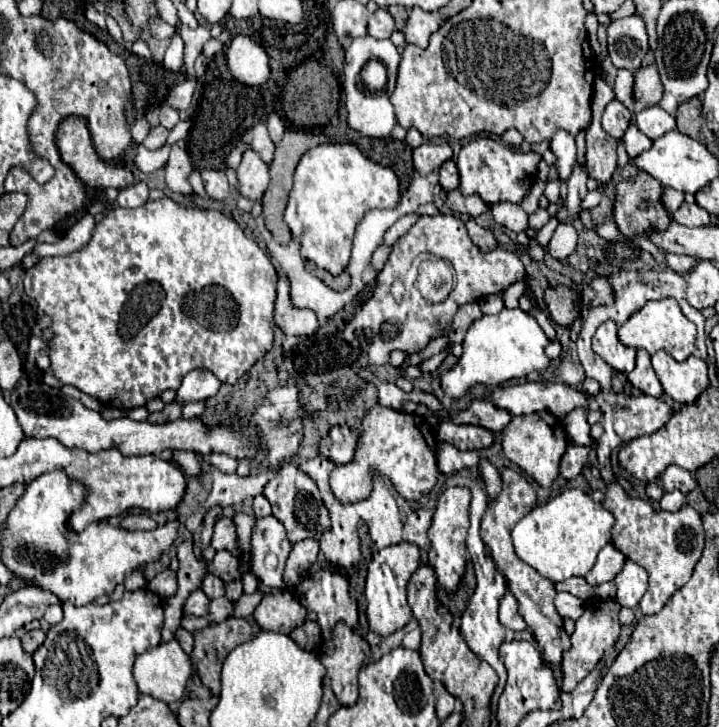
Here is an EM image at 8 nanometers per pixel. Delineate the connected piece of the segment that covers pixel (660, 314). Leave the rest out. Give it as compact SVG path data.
M664 298L656 302L646 302L638 312L634 312L620 328L618 338L626 346L644 348L648 354L654 354L656 350L666 350L674 360L684 362L694 352L694 340L696 340L696 328L694 322L686 320L682 314L678 302L674 298Z

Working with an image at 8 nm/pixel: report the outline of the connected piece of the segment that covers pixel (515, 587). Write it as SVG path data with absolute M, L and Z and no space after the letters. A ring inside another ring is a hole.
M510 468L502 470L502 482L504 484L502 484L500 496L494 502L488 504L486 516L484 516L482 526L480 526L480 534L482 534L484 544L490 548L490 554L494 556L494 560L498 564L498 570L506 576L508 586L510 586L512 594L516 596L518 604L520 604L520 614L526 620L526 624L530 626L530 630L534 632L536 644L542 648L544 660L548 664L556 666L562 660L564 650L570 648L570 638L564 632L562 618L558 616L558 612L554 608L554 602L552 602L554 596L556 596L556 590L554 590L550 580L540 576L534 568L530 568L524 560L520 560L516 556L514 546L512 546L512 536L510 536L512 528L518 524L518 520L522 520L522 516L526 516L526 512L530 512L536 506L536 490L526 480L524 474L520 474L516 470L510 470Z

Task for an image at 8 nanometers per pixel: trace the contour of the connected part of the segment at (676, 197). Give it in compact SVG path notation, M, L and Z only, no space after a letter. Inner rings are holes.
M666 188L662 200L664 200L666 208L670 208L670 210L678 210L678 208L684 204L684 194L678 192L678 190L674 190L674 188Z

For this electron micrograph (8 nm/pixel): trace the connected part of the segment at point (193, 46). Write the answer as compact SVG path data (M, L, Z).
M179 23L175 27L180 30L184 42L184 68L187 78L195 79L195 60L200 55L206 41L212 38L210 30L207 28L191 29Z

